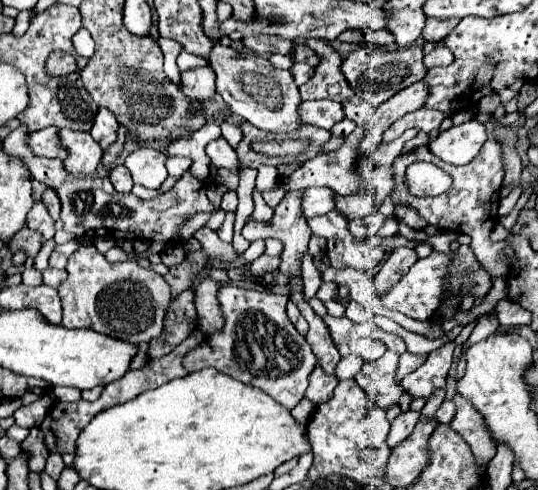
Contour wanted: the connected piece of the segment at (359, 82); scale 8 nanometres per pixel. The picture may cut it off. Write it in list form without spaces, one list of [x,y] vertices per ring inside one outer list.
[[[367,45],[367,47],[359,47],[349,57],[343,59],[343,75],[349,81],[351,89],[361,99],[371,103],[373,107],[379,107],[383,101],[387,101],[389,97],[393,97],[395,93],[405,89],[409,83],[423,79],[425,73],[427,73],[427,69],[423,65],[423,51],[419,45],[393,49],[393,51]]]

